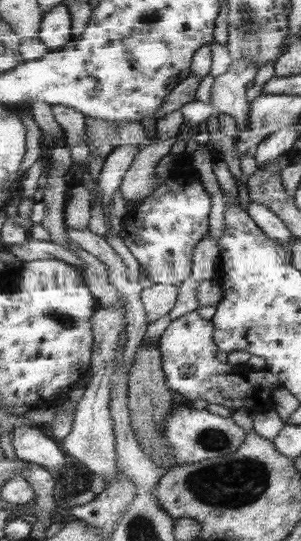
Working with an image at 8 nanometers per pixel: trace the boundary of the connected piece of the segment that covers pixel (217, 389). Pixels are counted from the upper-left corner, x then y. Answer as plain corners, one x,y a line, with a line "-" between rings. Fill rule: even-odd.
196,311
173,320
168,325
159,340
159,348
171,390
181,394
186,402
202,398
208,404
221,404
232,411
251,410
257,415
273,409
273,394
283,386
280,376
273,374
269,368
254,371
245,364
245,367
236,369
228,362
221,362
217,358
219,348
214,340
214,330
212,321
203,318

